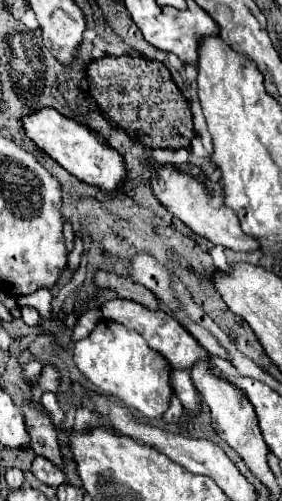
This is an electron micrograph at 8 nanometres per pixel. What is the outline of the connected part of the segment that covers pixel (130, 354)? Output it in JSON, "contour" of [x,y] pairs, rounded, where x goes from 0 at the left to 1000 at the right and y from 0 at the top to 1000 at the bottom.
{"contour":[[[369,641],[348,645],[305,677],[262,689],[262,725],[291,749],[340,768],[340,776],[426,796],[447,812],[482,816],[511,832],[567,832],[596,816],[610,788],[610,733],[560,701],[518,689],[504,669],[447,657],[440,649],[404,641],[383,641],[383,649]]]}

